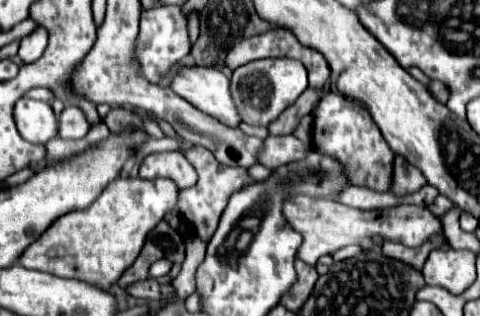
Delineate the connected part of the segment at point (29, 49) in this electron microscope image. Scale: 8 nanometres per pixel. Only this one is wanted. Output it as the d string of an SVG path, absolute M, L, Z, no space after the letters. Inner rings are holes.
M36 28L30 36L26 36L20 44L20 50L18 50L18 56L30 64L34 60L38 60L46 48L46 42L48 42L48 32L44 28Z

